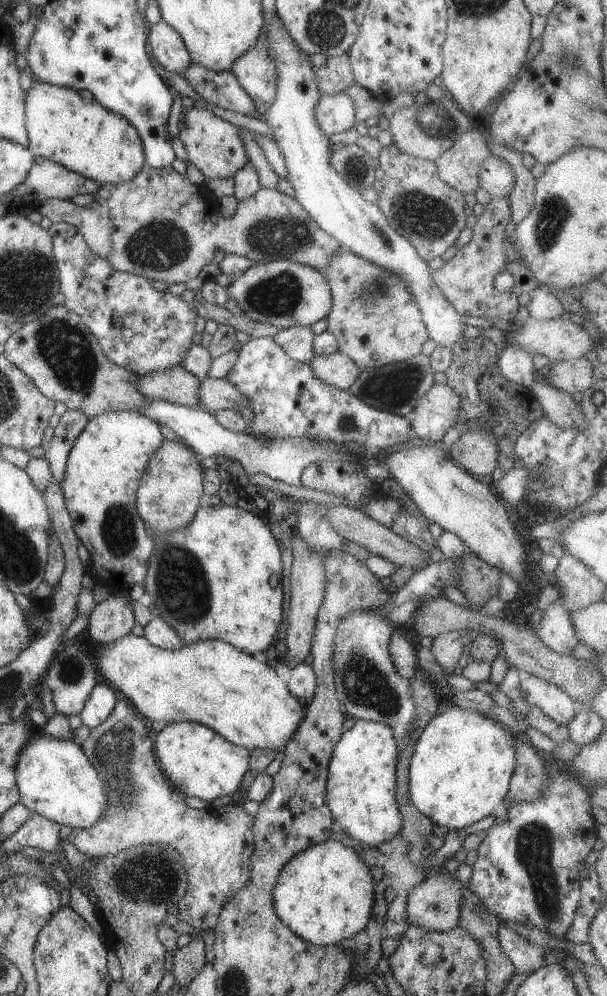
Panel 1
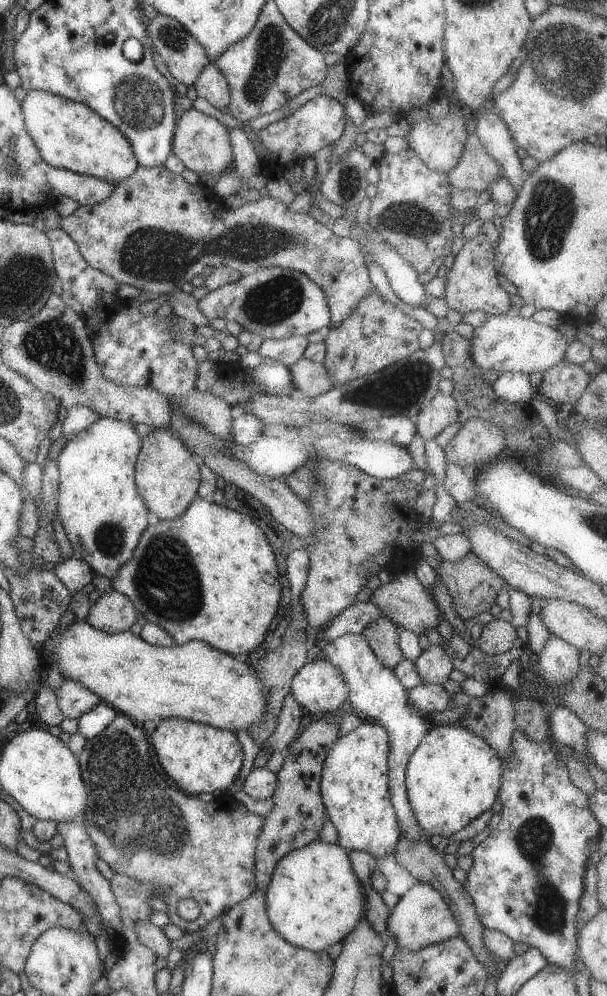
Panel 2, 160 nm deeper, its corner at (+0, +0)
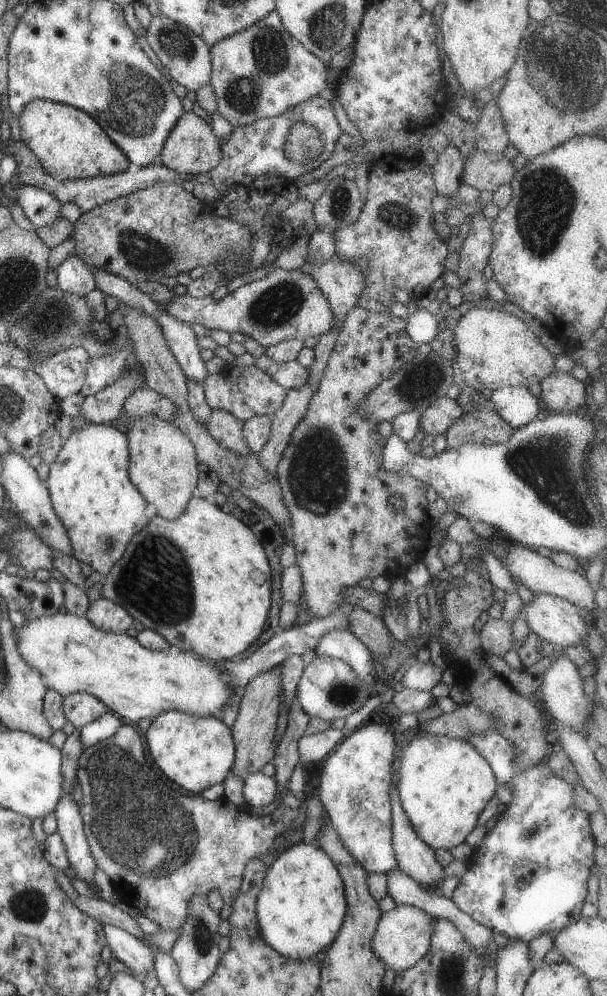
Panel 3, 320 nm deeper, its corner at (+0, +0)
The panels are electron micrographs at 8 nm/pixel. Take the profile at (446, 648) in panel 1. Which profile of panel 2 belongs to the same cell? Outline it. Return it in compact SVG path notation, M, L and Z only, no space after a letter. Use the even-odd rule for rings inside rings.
M429 645L426 650L419 653L412 664L421 684L441 685L448 679L447 675L453 669L450 659L451 657L447 656L439 645Z

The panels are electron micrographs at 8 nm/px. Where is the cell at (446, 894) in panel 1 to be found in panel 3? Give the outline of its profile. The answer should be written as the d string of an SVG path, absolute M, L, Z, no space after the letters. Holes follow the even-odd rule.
M396 904L389 912L383 913L377 921L373 936L372 949L375 956L384 964L386 969L392 968L394 972L411 968L429 948L430 936L435 934L432 930L432 924L435 922L426 912L411 905Z

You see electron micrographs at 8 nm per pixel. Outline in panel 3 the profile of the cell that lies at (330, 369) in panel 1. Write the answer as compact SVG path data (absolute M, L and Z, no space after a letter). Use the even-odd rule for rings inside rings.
M263 354L254 360L254 364L284 389L299 388L308 377L308 369L296 360L279 362Z

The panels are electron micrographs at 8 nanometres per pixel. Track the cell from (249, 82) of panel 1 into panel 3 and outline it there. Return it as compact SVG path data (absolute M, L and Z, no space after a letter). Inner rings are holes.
M275 9L247 28L218 40L209 48L211 63L209 83L216 96L216 111L233 129L251 124L257 119L281 114L297 103L317 96L326 87L326 64L303 48L303 45L282 27Z

